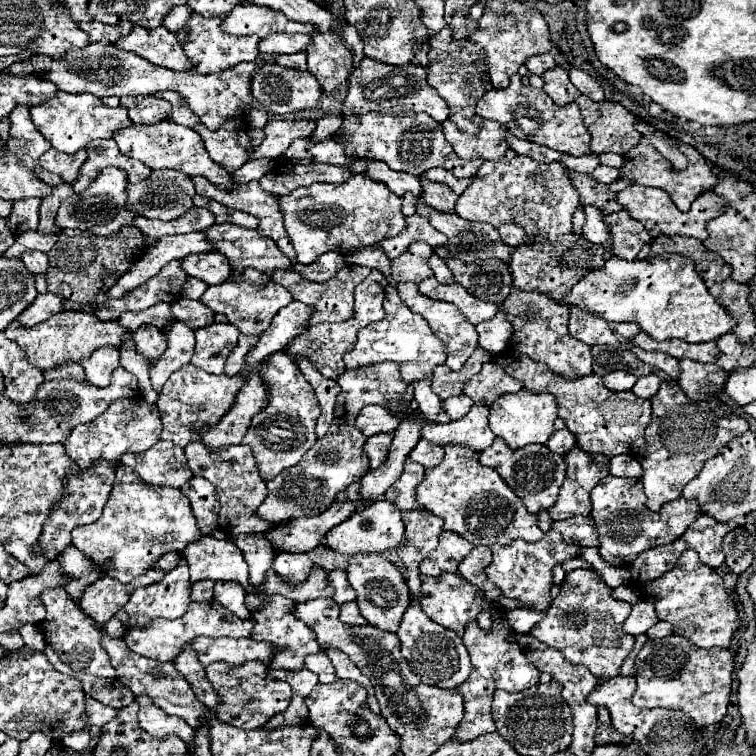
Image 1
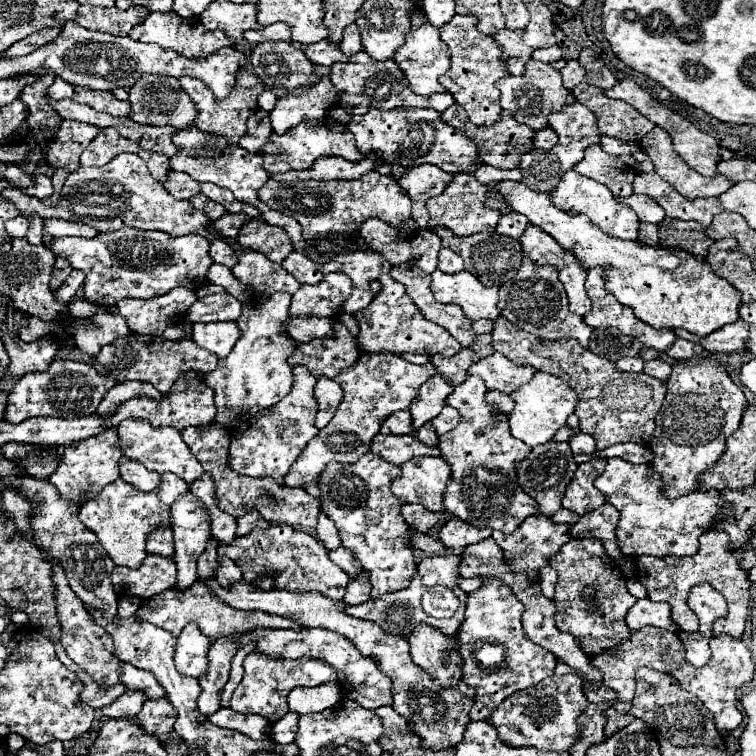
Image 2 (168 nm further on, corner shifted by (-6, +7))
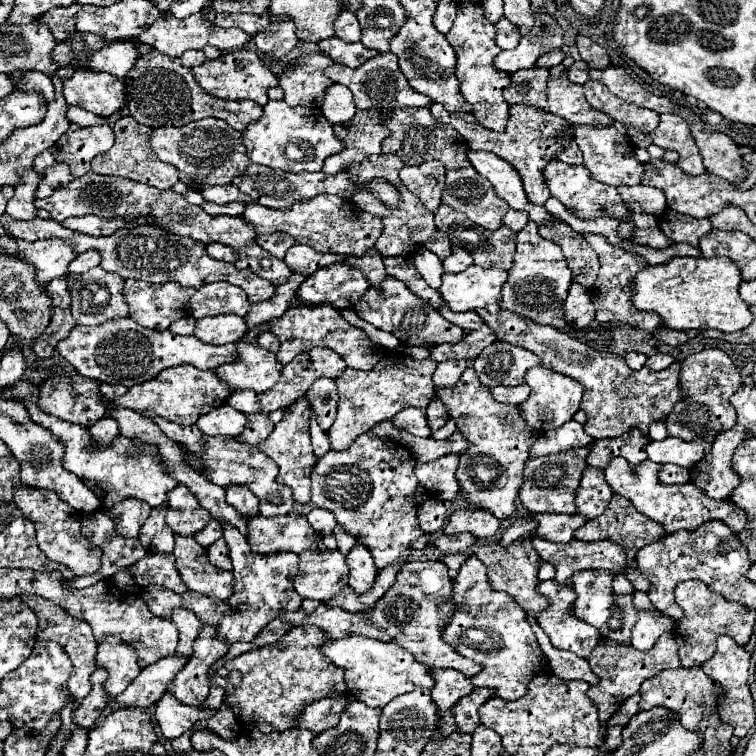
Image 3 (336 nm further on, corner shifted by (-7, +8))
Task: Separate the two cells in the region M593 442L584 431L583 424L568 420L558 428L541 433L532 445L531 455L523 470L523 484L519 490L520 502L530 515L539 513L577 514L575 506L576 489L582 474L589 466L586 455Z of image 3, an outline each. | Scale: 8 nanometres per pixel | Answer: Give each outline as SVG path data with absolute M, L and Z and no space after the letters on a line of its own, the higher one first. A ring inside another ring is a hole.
M568 420L558 428L541 433L531 448L531 456L547 456L566 452L570 449L588 447L593 442L591 436L584 431L583 424Z
M588 447L570 449L566 452L548 454L547 456L527 458L523 470L523 484L519 490L520 502L528 509L530 515L539 513L577 514L575 506L576 489L582 474L589 466L586 463Z

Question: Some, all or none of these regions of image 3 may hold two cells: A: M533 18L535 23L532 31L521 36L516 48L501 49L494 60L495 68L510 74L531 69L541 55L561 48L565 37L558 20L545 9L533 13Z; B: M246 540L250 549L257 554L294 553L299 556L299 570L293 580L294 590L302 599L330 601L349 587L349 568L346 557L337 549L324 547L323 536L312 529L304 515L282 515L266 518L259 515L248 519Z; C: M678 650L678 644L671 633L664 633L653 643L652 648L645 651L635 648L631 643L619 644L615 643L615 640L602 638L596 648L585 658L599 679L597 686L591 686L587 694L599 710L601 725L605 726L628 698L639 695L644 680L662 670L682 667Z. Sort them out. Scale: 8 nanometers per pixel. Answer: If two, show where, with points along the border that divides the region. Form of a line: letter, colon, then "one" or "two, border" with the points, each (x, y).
A: one
B: one
C: one

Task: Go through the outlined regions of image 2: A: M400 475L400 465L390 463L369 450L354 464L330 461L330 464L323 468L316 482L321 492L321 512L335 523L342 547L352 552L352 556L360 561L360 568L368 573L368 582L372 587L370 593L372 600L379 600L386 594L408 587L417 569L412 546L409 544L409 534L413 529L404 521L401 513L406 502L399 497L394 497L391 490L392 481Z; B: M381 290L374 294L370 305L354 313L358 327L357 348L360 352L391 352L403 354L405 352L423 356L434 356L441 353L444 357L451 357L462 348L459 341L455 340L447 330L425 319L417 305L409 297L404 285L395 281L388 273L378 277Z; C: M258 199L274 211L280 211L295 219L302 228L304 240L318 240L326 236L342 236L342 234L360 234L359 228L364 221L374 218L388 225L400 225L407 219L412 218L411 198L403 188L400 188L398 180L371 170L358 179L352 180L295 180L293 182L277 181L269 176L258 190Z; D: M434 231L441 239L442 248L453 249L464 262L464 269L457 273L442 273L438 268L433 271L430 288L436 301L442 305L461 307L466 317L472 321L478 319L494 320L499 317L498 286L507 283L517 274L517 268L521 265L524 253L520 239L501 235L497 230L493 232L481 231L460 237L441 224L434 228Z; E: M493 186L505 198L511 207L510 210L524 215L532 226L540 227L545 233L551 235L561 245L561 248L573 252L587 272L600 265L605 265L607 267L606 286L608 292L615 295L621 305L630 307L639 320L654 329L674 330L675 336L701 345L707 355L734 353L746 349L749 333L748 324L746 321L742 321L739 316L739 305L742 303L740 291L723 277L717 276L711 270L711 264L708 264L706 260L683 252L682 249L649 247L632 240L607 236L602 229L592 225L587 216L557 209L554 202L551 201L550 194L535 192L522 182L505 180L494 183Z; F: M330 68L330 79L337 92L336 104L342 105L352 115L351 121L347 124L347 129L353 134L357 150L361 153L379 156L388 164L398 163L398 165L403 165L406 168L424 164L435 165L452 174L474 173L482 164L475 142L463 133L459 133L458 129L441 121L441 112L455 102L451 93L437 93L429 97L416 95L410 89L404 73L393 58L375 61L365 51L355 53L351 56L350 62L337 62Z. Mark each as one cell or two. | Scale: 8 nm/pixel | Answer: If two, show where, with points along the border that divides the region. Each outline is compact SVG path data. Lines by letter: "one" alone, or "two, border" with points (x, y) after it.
A: one
B: one
C: one
D: two, border (464, 269), (468, 270), (483, 284), (497, 286)
E: two, border (739, 318), (703, 336), (698, 336), (681, 327), (673, 329)
F: two, border (439, 114), (430, 107), (398, 106), (389, 109), (373, 107), (363, 114), (352, 116)

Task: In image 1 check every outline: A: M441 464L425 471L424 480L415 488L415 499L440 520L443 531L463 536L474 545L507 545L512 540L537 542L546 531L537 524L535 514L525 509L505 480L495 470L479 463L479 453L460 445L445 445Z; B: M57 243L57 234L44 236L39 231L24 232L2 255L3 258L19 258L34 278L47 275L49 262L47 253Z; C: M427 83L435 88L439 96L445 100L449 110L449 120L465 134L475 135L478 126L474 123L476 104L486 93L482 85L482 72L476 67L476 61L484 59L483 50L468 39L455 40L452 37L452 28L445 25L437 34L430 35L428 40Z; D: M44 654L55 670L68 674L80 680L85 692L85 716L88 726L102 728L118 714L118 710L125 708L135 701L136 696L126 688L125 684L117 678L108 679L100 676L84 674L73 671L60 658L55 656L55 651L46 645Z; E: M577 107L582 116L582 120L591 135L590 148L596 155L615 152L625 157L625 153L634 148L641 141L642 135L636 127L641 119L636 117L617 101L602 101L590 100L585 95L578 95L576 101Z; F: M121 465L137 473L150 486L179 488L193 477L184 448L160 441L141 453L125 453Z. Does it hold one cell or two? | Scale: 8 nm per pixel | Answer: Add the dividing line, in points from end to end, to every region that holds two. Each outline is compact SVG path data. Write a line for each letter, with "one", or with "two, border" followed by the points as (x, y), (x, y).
A: one
B: two, border (46, 254), (42, 251), (27, 250), (18, 257)
C: one
D: two, border (86, 695), (90, 695), (117, 711)
E: one
F: one

